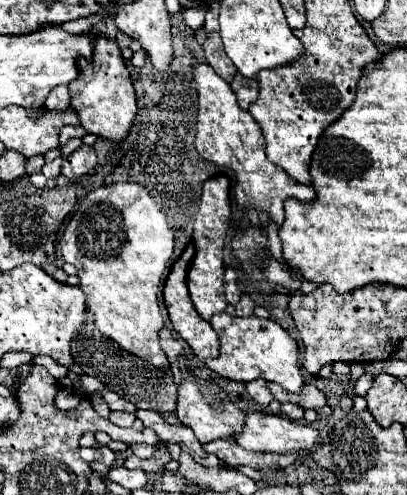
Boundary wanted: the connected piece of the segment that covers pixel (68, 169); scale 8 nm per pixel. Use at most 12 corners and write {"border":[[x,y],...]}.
{"border":[[80,146],[62,164],[62,176],[80,180],[96,166],[92,146]]}

